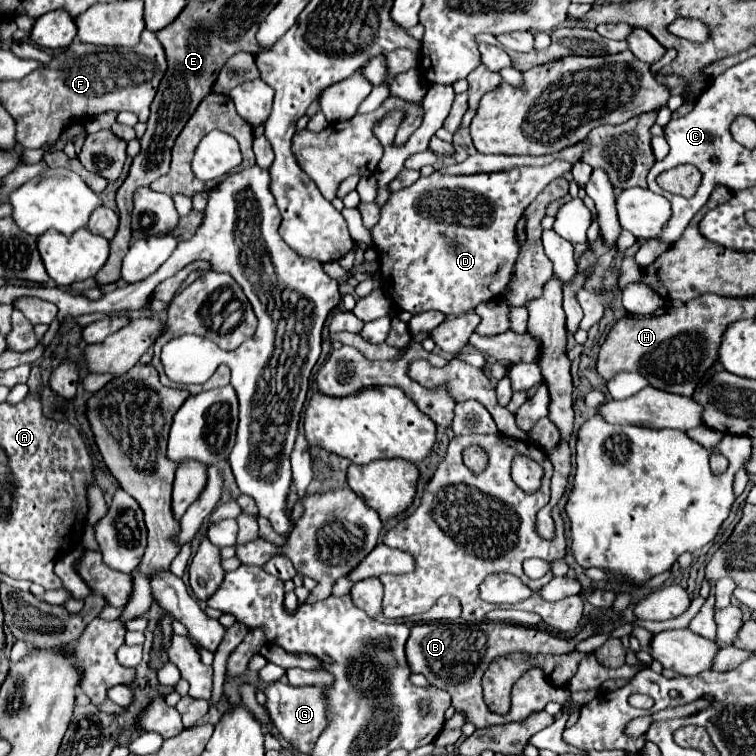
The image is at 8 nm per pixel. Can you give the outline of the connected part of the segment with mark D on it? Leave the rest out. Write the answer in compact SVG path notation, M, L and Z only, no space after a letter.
M555 161L547 167L517 167L515 171L501 171L499 175L461 175L449 177L435 171L429 177L421 177L411 187L393 193L381 207L381 219L371 229L373 245L381 261L381 279L385 291L391 295L393 305L411 315L423 311L441 311L449 315L463 315L475 309L479 303L501 297L511 283L513 267L517 263L521 243L517 241L517 221L525 207L549 185L553 179L571 171L571 163Z

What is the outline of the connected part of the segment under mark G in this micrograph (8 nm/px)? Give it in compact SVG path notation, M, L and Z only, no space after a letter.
M277 681L267 685L265 689L267 701L265 707L269 711L271 721L279 729L279 733L301 753L311 753L315 747L317 737L321 735L323 727L327 725L325 717L325 699L319 687L293 687L289 683Z

